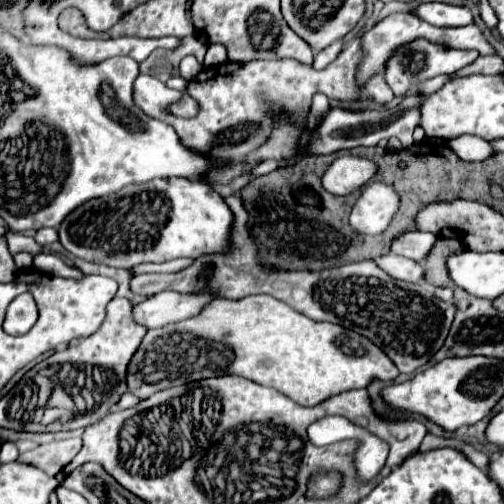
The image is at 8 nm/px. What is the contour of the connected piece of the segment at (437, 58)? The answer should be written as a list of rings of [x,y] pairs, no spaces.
[[[414,40],[414,44],[406,44],[406,48],[400,48],[390,58],[390,64],[386,64],[386,82],[390,84],[396,96],[404,96],[420,80],[428,80],[438,74],[458,72],[460,68],[470,64],[476,56],[478,56],[476,50],[456,50],[456,48],[446,48],[442,44],[434,44],[428,40]]]

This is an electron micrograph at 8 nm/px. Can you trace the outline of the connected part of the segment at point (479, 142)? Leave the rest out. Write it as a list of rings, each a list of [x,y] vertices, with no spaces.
[[[462,134],[458,138],[446,140],[446,146],[454,150],[454,154],[458,154],[466,162],[478,162],[478,160],[486,160],[488,156],[492,156],[488,142],[484,142],[482,138],[474,138],[470,134]]]

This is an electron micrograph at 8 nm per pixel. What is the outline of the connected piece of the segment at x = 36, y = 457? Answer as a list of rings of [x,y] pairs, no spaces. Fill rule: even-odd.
[[[80,439],[53,441],[49,444],[42,444],[26,454],[18,456],[18,462],[36,466],[44,470],[48,476],[56,476],[66,464],[72,462],[72,458],[80,452],[82,442]]]

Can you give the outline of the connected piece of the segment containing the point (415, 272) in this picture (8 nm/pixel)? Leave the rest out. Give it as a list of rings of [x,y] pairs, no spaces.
[[[384,254],[374,258],[374,262],[390,276],[396,280],[406,280],[406,282],[420,282],[422,280],[422,264],[404,256],[394,256],[394,254]]]

